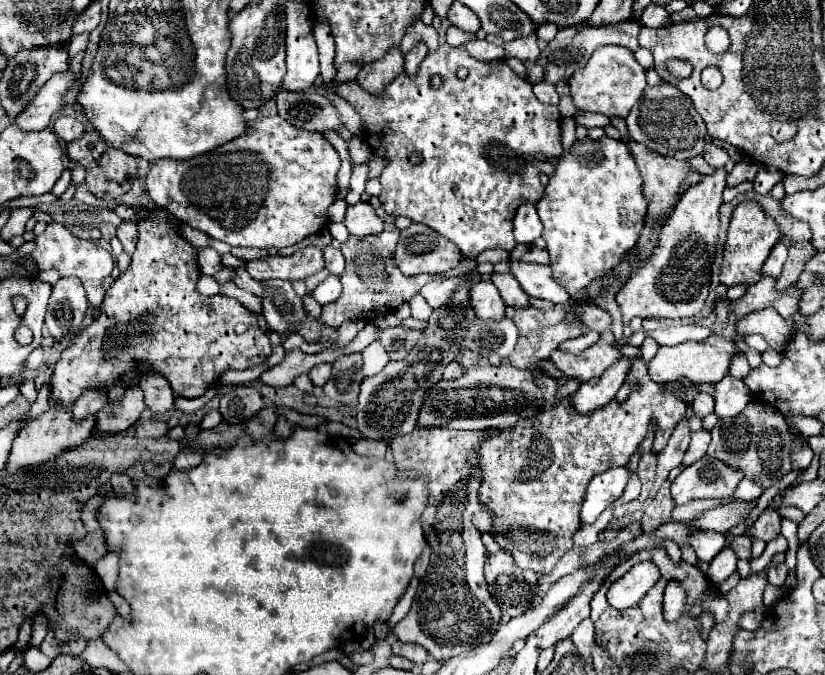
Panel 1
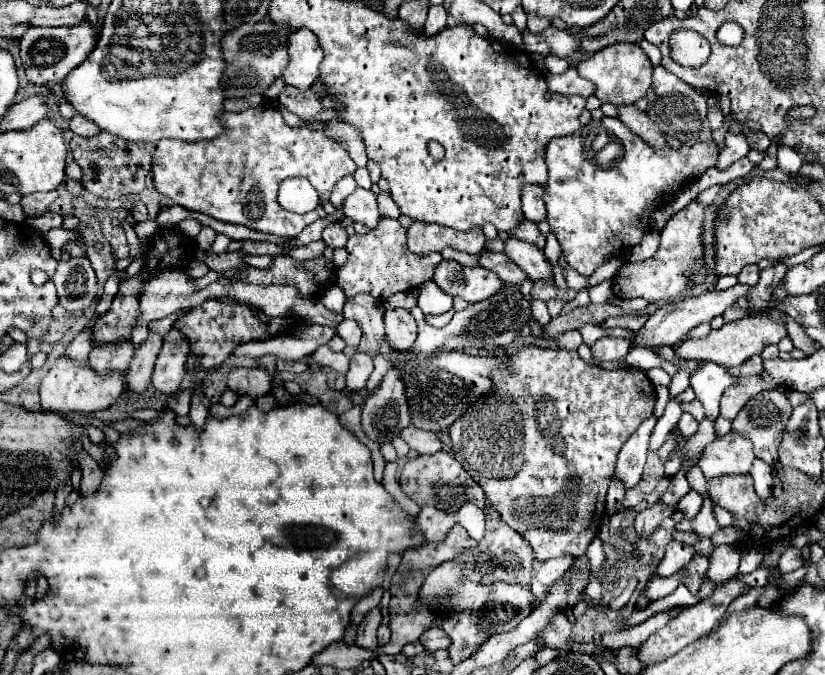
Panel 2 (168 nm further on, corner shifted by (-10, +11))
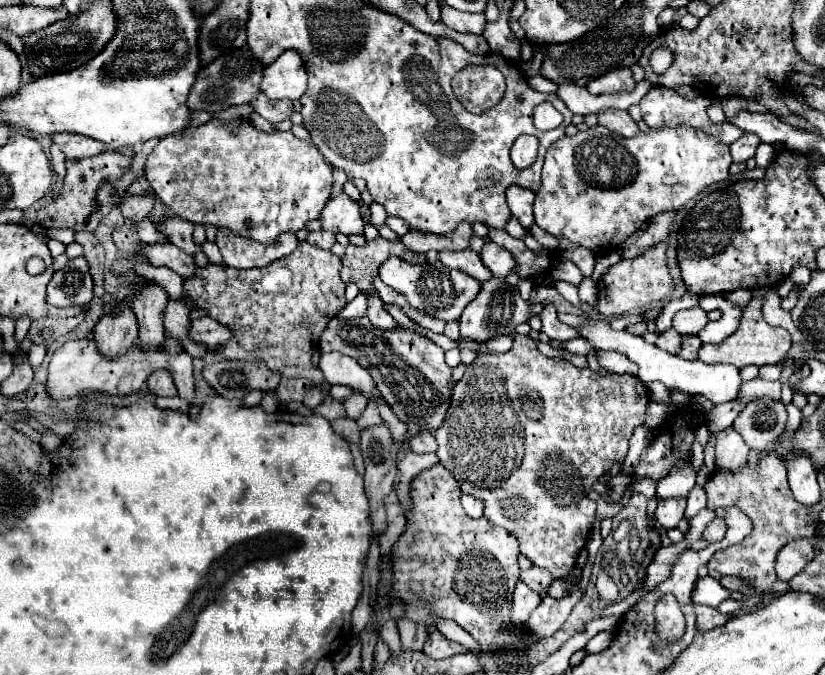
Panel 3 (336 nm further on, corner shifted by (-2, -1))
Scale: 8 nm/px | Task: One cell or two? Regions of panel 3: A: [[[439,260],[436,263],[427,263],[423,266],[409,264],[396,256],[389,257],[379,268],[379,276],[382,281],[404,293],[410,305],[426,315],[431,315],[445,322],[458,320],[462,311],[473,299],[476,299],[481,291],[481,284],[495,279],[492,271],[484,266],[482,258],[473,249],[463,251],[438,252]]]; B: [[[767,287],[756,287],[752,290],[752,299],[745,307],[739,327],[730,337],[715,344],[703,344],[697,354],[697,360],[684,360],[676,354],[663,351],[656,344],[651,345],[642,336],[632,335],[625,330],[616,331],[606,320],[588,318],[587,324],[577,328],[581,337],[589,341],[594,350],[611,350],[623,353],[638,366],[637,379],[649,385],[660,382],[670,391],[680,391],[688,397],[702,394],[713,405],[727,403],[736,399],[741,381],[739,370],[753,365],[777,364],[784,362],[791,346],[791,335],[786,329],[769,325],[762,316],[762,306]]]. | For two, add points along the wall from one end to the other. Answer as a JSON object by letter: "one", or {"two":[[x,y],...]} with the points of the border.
{"A":{"two":[[438,260],[450,268],[466,272],[480,284]]},"B":{"two":[[697,360],[708,364],[732,364],[739,369]]}}

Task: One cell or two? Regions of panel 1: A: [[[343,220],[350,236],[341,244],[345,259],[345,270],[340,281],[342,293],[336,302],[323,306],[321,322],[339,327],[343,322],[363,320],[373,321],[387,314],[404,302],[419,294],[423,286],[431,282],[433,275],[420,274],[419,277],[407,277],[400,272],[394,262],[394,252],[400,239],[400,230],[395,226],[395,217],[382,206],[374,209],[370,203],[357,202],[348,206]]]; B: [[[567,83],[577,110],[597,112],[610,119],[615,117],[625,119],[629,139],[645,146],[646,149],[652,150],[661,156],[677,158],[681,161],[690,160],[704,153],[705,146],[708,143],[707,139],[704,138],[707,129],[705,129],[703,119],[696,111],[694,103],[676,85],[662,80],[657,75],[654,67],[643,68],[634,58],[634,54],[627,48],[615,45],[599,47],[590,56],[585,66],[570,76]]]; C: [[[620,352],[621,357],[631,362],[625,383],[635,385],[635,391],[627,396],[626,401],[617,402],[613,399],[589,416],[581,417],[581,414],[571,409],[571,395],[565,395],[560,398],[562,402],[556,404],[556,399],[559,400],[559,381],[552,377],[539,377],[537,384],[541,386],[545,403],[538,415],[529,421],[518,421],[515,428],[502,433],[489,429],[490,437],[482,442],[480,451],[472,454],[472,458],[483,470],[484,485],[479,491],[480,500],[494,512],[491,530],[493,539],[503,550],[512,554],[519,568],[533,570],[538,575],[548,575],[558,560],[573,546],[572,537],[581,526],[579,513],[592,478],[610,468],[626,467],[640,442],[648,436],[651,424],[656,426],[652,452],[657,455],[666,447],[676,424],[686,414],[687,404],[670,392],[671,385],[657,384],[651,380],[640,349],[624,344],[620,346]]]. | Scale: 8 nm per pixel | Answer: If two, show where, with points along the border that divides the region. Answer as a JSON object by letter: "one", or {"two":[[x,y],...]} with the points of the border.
{"A":{"two":[[377,209],[376,212],[384,222],[379,233],[363,237],[350,235]]},"B":{"two":[[645,69],[646,84],[643,93],[625,118]]},"C":"one"}

